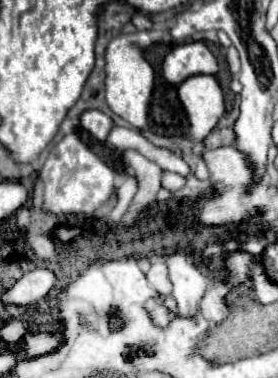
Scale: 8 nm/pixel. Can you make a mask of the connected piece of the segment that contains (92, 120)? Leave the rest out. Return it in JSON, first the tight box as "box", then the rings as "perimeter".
{"box":[81,109,115,143],"perimeter":[[[97,109],[85,111],[85,113],[81,115],[81,127],[87,129],[87,131],[89,131],[93,137],[97,137],[101,143],[107,139],[107,135],[111,133],[111,127],[113,127],[113,125],[115,125],[113,119],[111,119],[109,115],[97,111]]]}

